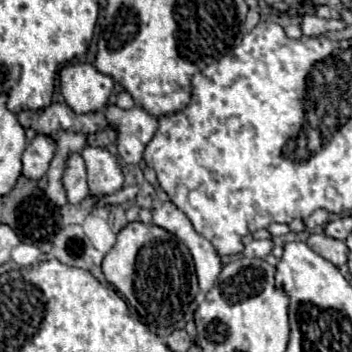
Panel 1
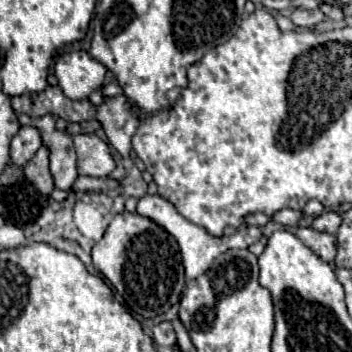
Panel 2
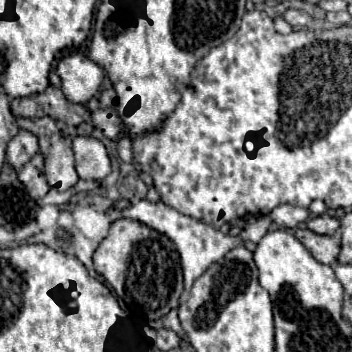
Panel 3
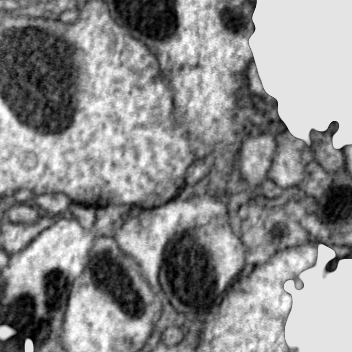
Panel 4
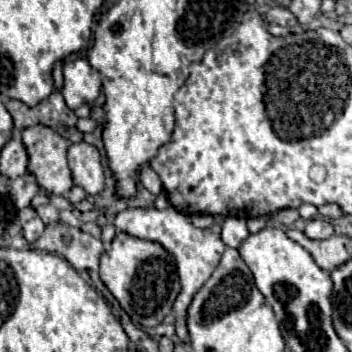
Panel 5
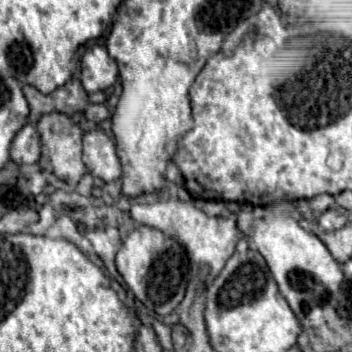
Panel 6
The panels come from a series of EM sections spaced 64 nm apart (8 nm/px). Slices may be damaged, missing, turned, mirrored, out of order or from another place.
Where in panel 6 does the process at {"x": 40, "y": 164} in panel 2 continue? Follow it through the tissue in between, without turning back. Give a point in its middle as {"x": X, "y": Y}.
{"x": 32, "y": 180}

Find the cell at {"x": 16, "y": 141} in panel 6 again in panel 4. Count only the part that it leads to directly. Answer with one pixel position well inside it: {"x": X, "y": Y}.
{"x": 325, "y": 151}

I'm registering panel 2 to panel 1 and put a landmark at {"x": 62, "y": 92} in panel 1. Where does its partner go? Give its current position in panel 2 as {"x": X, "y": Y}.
{"x": 56, "y": 75}

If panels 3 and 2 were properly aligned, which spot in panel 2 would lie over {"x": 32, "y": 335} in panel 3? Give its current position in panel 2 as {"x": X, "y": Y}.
{"x": 32, "y": 335}

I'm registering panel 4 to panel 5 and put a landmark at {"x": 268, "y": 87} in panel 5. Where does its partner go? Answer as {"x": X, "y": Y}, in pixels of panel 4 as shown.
{"x": 80, "y": 76}

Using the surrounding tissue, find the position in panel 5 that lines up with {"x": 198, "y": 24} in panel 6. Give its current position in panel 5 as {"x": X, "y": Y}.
{"x": 180, "y": 37}

